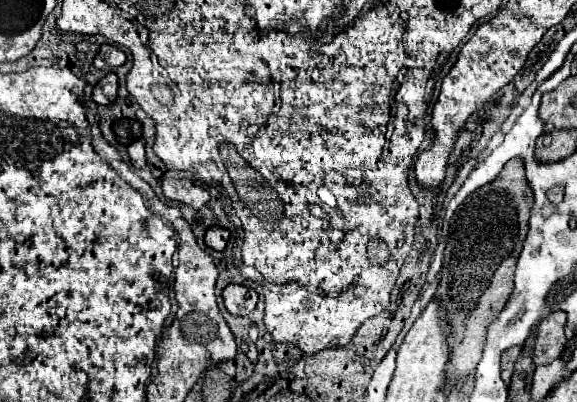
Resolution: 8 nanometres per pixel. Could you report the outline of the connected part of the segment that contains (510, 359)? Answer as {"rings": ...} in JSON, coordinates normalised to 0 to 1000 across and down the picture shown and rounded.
{"rings":[[[886,863],[886,868],[879,868],[879,873],[872,878],[872,888],[868,888],[868,918],[872,918],[868,938],[872,938],[872,948],[875,948],[879,958],[882,958],[882,943],[886,943],[886,928],[889,928],[889,908],[893,908],[899,878],[903,878],[903,863]]]}

